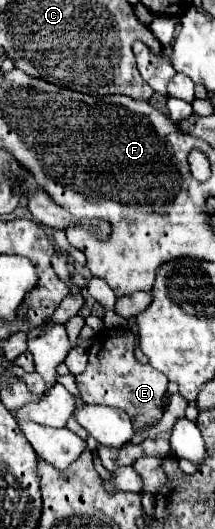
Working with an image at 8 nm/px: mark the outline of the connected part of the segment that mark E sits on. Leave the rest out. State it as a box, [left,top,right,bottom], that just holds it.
[77,330,167,432]

